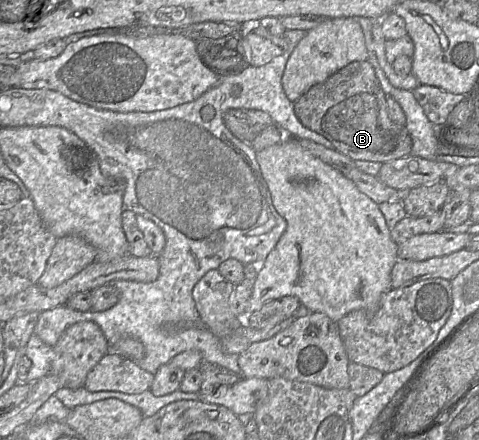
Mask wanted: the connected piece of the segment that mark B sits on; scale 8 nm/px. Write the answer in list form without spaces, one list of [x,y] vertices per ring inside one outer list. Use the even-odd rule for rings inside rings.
[[[368,60],[351,62],[324,82],[312,86],[294,102],[294,112],[305,127],[327,138],[334,150],[352,160],[385,163],[411,155],[411,136],[405,126],[397,125],[390,119],[386,95],[380,87],[374,67]]]

